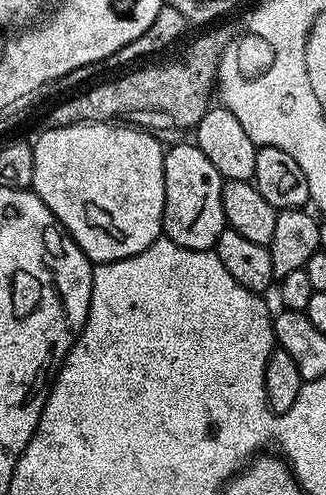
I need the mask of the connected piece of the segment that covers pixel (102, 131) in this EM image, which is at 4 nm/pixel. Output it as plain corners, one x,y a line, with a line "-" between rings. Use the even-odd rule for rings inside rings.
84,122
78,126
42,131
37,142
32,143
35,176
31,189
41,197
43,204
47,204
47,208
51,208
90,262
96,264
130,258
162,237
165,150
150,131
112,122

